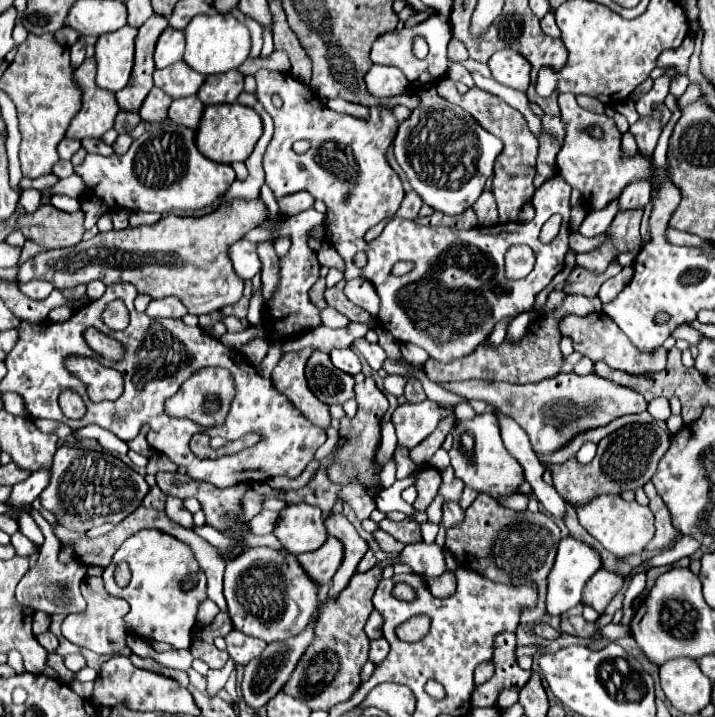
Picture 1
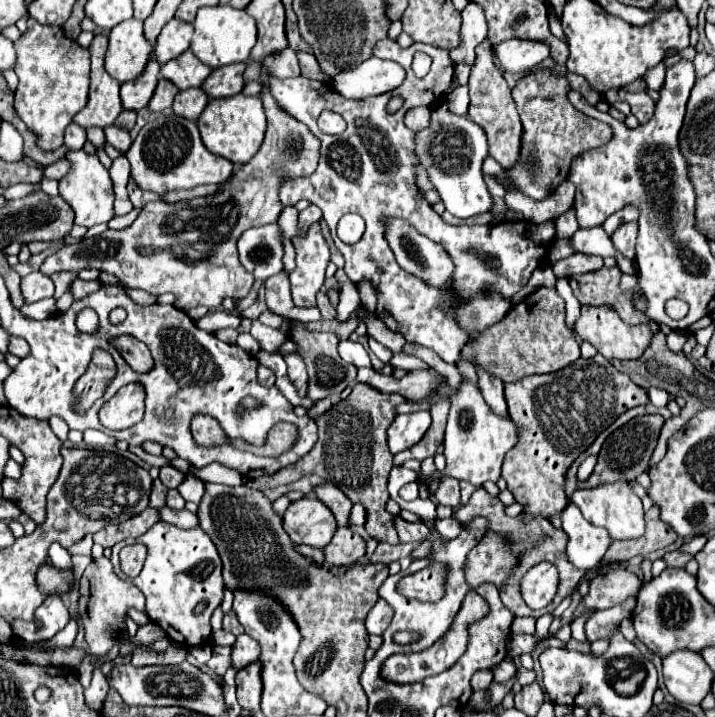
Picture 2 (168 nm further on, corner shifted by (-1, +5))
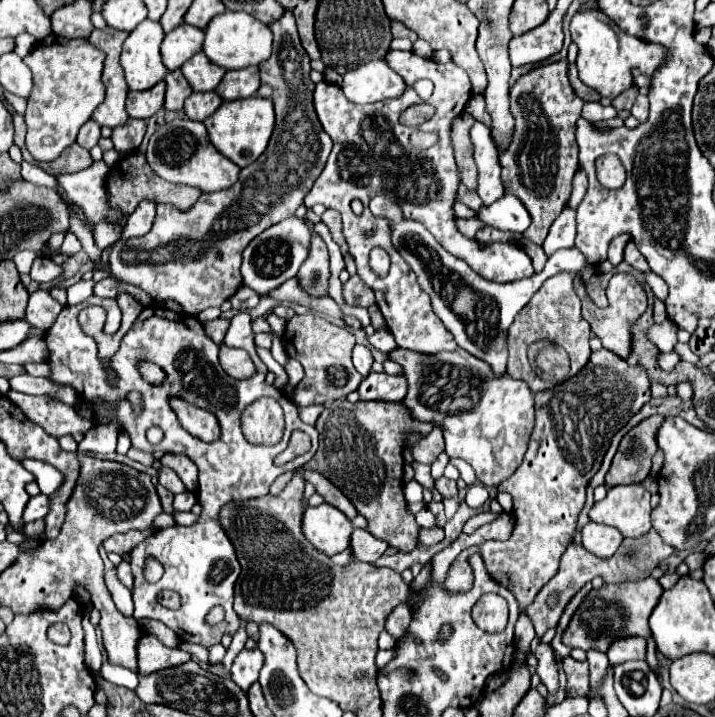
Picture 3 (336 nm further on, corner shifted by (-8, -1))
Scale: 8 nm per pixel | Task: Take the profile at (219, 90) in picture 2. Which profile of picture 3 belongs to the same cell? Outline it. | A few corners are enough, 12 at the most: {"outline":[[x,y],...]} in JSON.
{"outline":[[259,68],[229,70],[217,94],[239,100],[257,94]]}

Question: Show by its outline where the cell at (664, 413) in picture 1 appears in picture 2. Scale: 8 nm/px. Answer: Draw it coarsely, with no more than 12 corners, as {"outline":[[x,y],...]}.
{"outline":[[650,388],[648,398],[658,408],[668,406],[670,394]]}

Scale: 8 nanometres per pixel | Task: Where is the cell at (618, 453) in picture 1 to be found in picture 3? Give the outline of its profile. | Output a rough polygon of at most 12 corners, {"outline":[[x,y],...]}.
{"outline":[[649,416],[623,436],[607,486],[639,484],[657,452],[663,416]]}

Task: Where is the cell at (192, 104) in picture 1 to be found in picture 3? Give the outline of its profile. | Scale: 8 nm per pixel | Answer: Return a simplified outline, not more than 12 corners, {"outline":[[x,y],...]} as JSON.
{"outline":[[193,92],[185,100],[185,114],[203,122],[223,100],[217,92]]}

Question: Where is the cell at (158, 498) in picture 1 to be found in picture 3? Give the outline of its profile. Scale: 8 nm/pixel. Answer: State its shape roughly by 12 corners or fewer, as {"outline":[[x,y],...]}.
{"outline":[[157,484],[163,512],[173,512],[173,494]]}

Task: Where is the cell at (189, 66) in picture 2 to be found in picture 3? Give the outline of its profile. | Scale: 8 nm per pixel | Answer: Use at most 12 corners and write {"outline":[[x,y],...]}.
{"outline":[[203,52],[181,66],[193,92],[215,90],[227,72]]}

